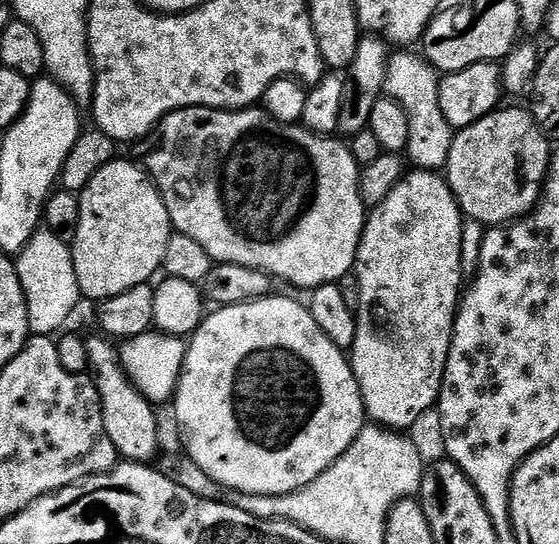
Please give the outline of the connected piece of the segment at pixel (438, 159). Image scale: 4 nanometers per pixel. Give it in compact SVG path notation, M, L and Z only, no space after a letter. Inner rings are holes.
M403 50L400 56L395 57L395 55L390 59L388 65L388 76L387 82L385 85L385 92L388 97L392 100L398 101L400 105L407 109L408 115L411 117L411 137L409 138L409 142L407 143L407 147L405 149L406 155L409 157L411 155L411 160L415 163L414 167L419 170L443 170L447 167L447 159L449 158L449 150L451 149L451 142L453 139L453 129L449 126L449 122L445 122L445 114L441 114L441 98L439 97L439 81L440 77L437 75L436 69L432 68L430 63L422 55L414 56L414 51L411 50Z

